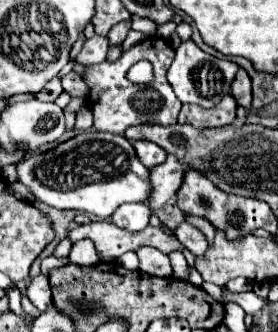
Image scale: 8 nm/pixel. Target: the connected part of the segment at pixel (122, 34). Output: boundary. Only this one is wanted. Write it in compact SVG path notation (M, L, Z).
M128 19L128 21L124 21L124 23L118 23L116 27L112 27L110 33L108 33L110 45L118 45L118 43L122 43L122 41L126 39L128 31L130 31L130 25L132 25L132 19Z

